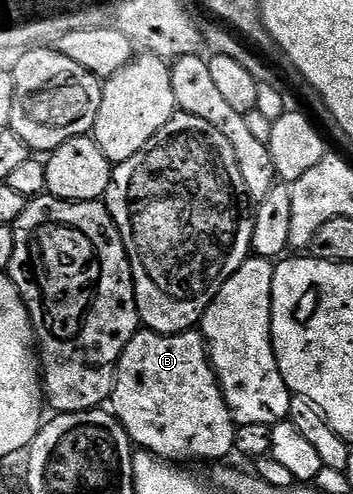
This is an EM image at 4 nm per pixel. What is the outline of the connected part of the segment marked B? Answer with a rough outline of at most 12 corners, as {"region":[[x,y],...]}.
{"region":[[139,330],[109,403],[163,462],[234,452],[201,331]]}

